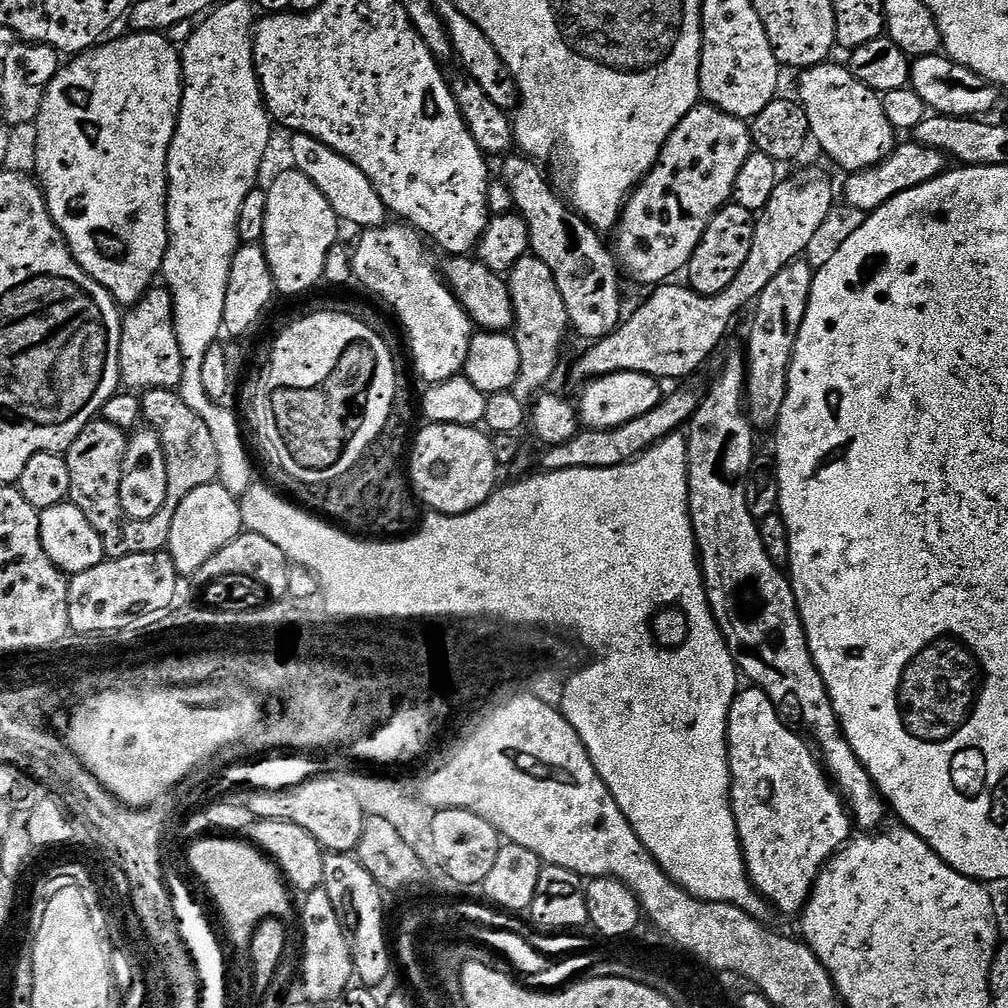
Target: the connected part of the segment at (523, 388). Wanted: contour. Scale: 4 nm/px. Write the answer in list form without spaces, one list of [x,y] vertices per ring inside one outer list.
[[[531,254],[518,258],[515,266],[506,274],[506,279],[512,298],[514,335],[520,355],[519,376],[510,391],[516,395],[518,402],[528,406],[551,382],[552,375],[560,364],[560,351],[564,348],[564,339],[570,335],[570,325],[566,314],[566,302],[562,302],[558,282],[554,282],[554,274],[550,274],[550,266],[546,266],[546,262]]]

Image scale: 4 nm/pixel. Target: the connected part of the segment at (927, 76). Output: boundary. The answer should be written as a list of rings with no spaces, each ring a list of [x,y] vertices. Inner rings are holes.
[[[943,54],[915,57],[909,85],[922,98],[928,109],[941,116],[984,118],[1002,96],[1001,89],[989,80],[983,80],[981,76],[974,74],[974,70],[966,70],[966,66],[955,64]]]

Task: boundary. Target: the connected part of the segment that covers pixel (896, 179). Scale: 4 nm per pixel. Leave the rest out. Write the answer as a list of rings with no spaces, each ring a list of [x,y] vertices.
[[[909,140],[906,144],[899,143],[895,151],[882,163],[864,171],[851,173],[846,178],[848,180],[844,186],[845,198],[843,199],[848,206],[870,214],[882,207],[890,198],[943,175],[948,166],[946,163],[948,158],[945,154],[932,147],[922,146],[915,140]]]

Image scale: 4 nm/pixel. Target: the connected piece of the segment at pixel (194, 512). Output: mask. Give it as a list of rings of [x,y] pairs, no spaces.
[[[219,482],[198,486],[194,494],[182,498],[182,506],[178,506],[178,514],[174,514],[166,551],[181,577],[192,578],[201,566],[218,554],[218,550],[222,550],[222,546],[226,546],[226,542],[239,536],[243,528],[244,519],[237,497],[230,495]]]

